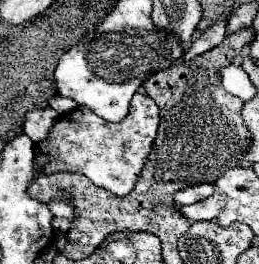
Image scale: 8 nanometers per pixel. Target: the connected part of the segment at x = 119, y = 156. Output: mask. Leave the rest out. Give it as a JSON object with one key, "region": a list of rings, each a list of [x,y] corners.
{"region":[[[135,93],[129,113],[119,123],[109,123],[95,115],[89,107],[77,107],[73,113],[63,115],[51,129],[51,135],[35,145],[35,171],[37,175],[75,171],[89,177],[95,185],[111,191],[117,197],[125,197],[135,187],[143,163],[151,151],[157,135],[159,107],[147,95]]]}

